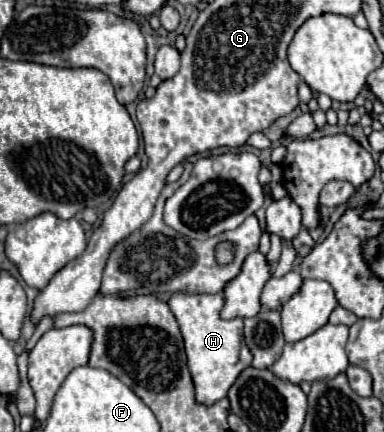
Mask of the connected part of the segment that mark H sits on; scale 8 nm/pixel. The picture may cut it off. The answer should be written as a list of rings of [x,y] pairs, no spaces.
[[[172,293],[168,299],[168,305],[180,325],[182,337],[184,337],[184,349],[188,357],[188,369],[194,381],[196,391],[196,403],[200,405],[212,405],[226,397],[228,389],[232,387],[234,379],[250,367],[250,351],[246,349],[242,341],[242,319],[220,319],[222,309],[222,295],[210,295],[210,293]]]

